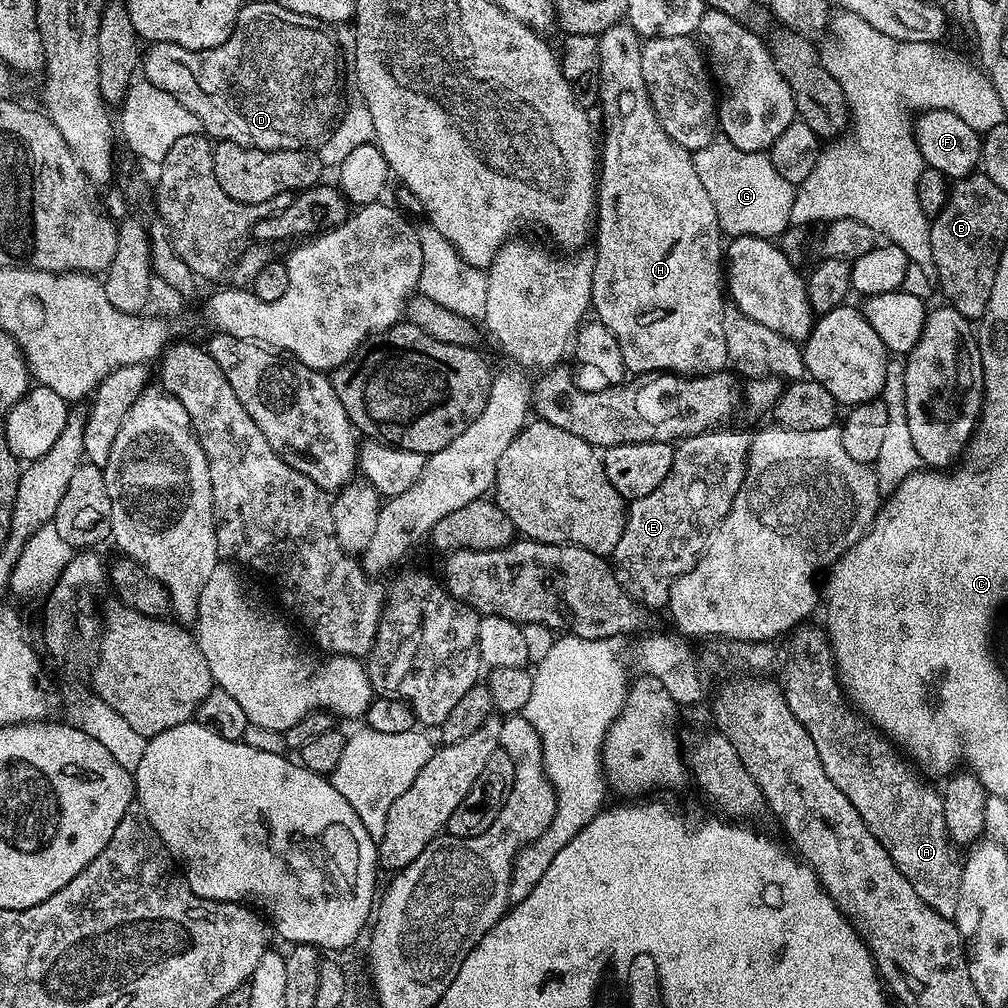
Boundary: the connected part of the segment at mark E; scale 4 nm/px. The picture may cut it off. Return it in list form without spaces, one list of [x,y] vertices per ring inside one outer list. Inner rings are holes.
[[[724,426],[717,431],[703,432],[694,438],[679,441],[675,445],[674,462],[670,474],[666,474],[666,482],[662,482],[658,490],[646,494],[646,498],[638,498],[627,505],[624,530],[622,538],[618,538],[614,564],[617,569],[624,568],[624,588],[645,609],[663,609],[667,605],[674,582],[696,567],[742,486],[748,472],[748,451],[752,446],[753,433],[731,432],[730,429]]]

